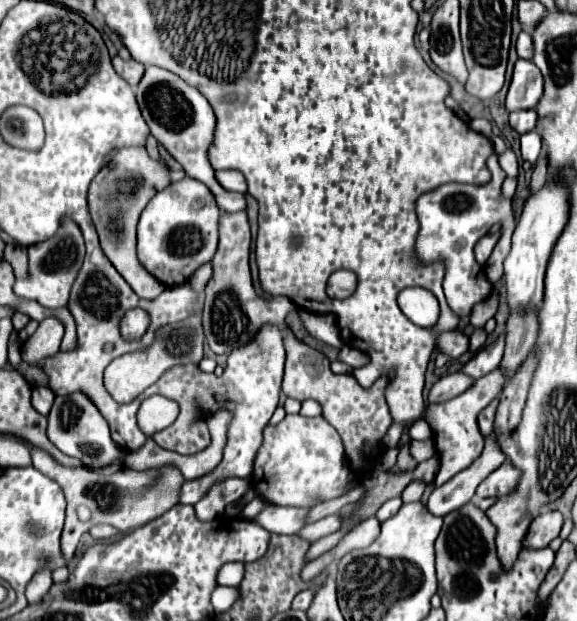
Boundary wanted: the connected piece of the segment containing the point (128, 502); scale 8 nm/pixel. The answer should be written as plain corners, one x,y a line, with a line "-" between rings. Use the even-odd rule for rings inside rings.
32,447
32,461
34,467
40,469
40,473
46,473
46,477
54,479
64,495
66,495
66,523
64,523
64,531
62,531
62,553
66,555
66,559
72,559
76,545
80,541
82,535
76,535
76,507
84,505
78,509
78,517
82,521
86,521
86,529
90,529
90,535
94,539
110,539
114,535
118,535
118,529
122,533
132,531
136,527
146,525
148,521
160,517
162,513
166,513
168,509
172,509
178,503
178,485
184,483
184,475
180,473
180,469
176,465
164,465
164,467
154,467
154,469
146,469
146,471
132,471
128,467
124,467
122,471
114,473
114,475
98,475
92,471
82,471
82,469
72,469
72,467
58,467
58,463
48,457
44,451
40,453
38,449
-
90,511
92,517
90,517
-
98,523
108,523
108,525
98,525

